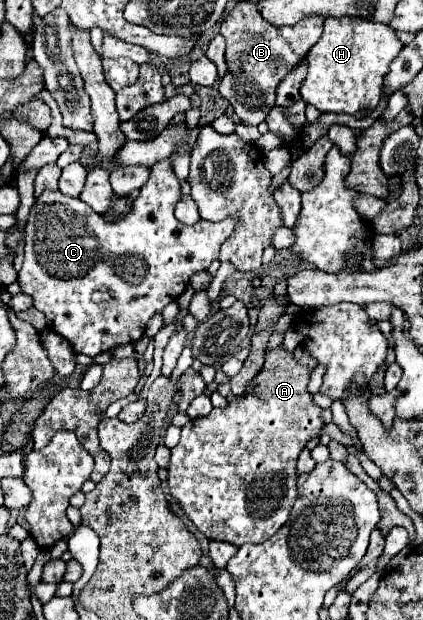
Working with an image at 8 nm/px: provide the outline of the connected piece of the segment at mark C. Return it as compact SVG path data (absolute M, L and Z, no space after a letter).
M161 159L157 161L153 167L151 167L151 173L149 173L149 179L147 183L141 187L141 193L139 197L133 201L133 209L119 221L107 221L103 219L101 215L97 215L95 211L89 211L91 207L85 207L85 203L81 199L75 199L75 197L67 197L63 195L61 191L43 191L41 197L37 197L33 209L31 209L31 215L29 215L29 221L27 221L27 237L25 237L25 261L23 261L23 267L19 271L19 287L23 293L31 295L33 297L33 307L43 311L45 317L47 317L47 327L55 333L59 333L61 337L65 337L71 347L75 349L75 353L83 353L83 355L89 355L89 357L95 357L103 351L111 351L119 345L127 345L127 343L135 343L143 337L145 333L145 327L149 323L149 319L155 315L155 313L161 313L165 305L169 305L171 301L175 301L185 289L187 289L187 283L191 279L191 275L195 271L201 271L201 269L207 269L219 255L219 249L221 245L225 243L225 239L229 239L229 235L233 235L233 227L237 227L237 219L229 217L229 219L223 219L219 223L209 223L209 221L201 221L201 223L195 223L191 227L179 223L173 215L175 211L175 205L177 205L177 199L181 197L181 183L177 179L177 175L173 173L173 165L171 165L171 159Z

